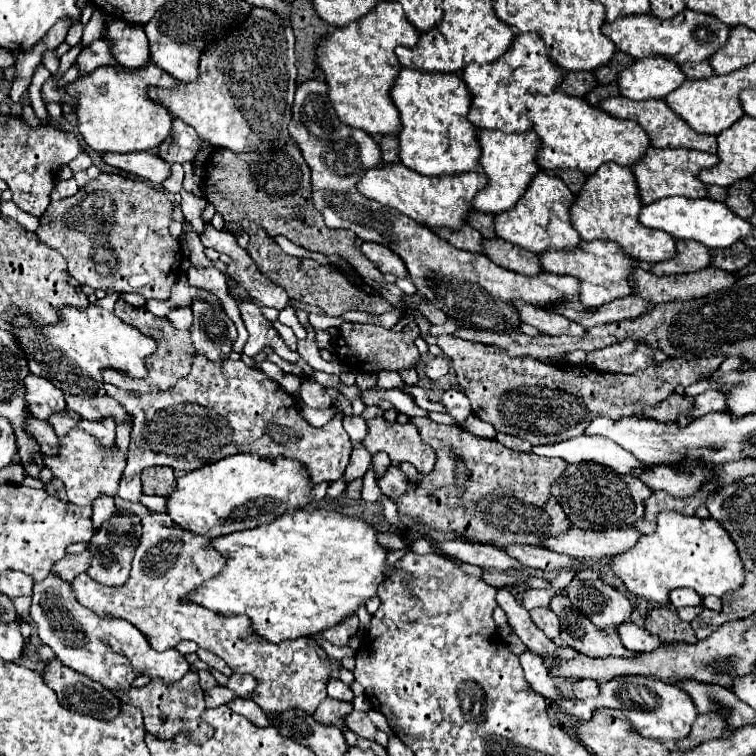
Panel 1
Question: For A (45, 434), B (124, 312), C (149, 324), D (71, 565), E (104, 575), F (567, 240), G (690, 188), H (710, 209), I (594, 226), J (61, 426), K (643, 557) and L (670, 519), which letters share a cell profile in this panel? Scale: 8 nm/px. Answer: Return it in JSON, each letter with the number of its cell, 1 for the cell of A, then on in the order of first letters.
{"A":1,"B":2,"C":2,"D":3,"E":4,"F":5,"G":6,"H":7,"I":8,"J":9,"K":10,"L":10}

